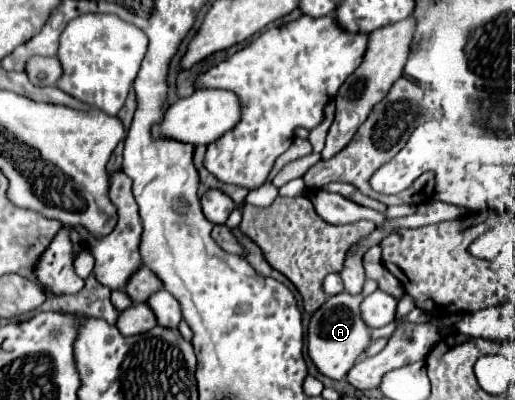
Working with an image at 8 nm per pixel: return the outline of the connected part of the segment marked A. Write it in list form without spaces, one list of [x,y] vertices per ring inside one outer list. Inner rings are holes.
[[[368,278],[364,284],[364,290],[360,294],[348,294],[340,292],[336,296],[330,296],[314,314],[308,326],[308,354],[316,368],[334,380],[340,380],[348,374],[348,370],[354,366],[354,362],[366,352],[368,342],[372,342],[372,330],[368,330],[366,322],[362,320],[360,304],[362,300],[372,294],[378,288],[378,282]],[[366,336],[366,344],[364,344]]]

